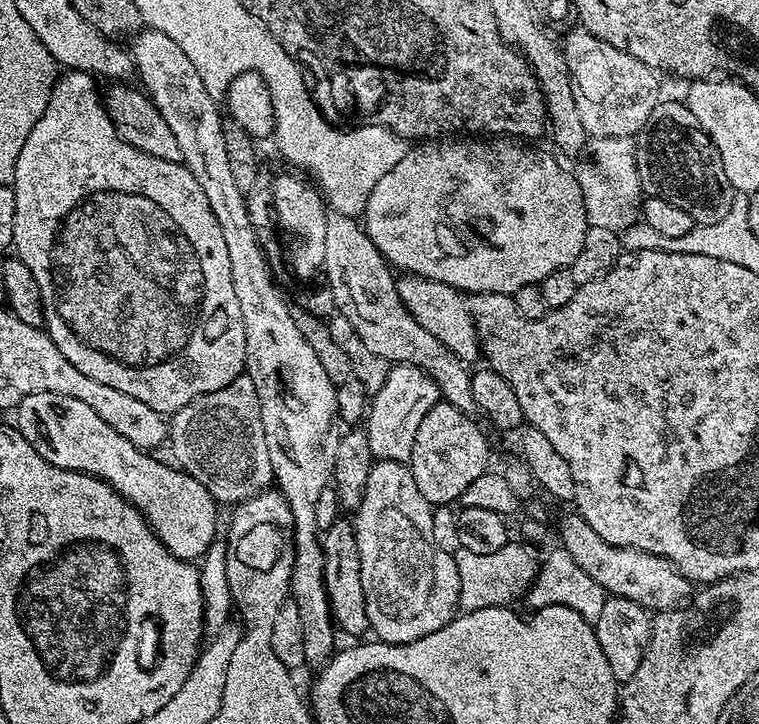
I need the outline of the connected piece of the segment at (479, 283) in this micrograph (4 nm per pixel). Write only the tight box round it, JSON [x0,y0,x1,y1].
[362,138,589,296]

